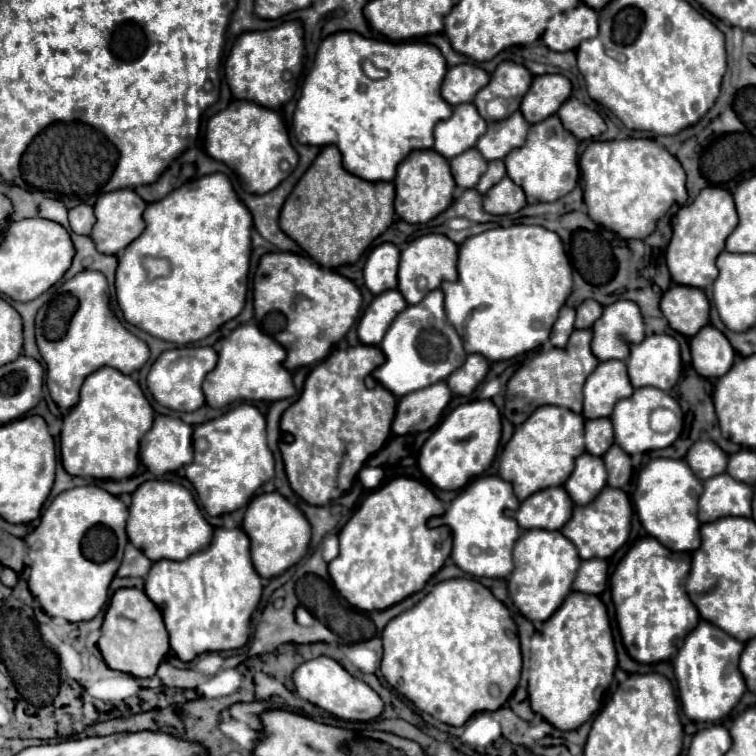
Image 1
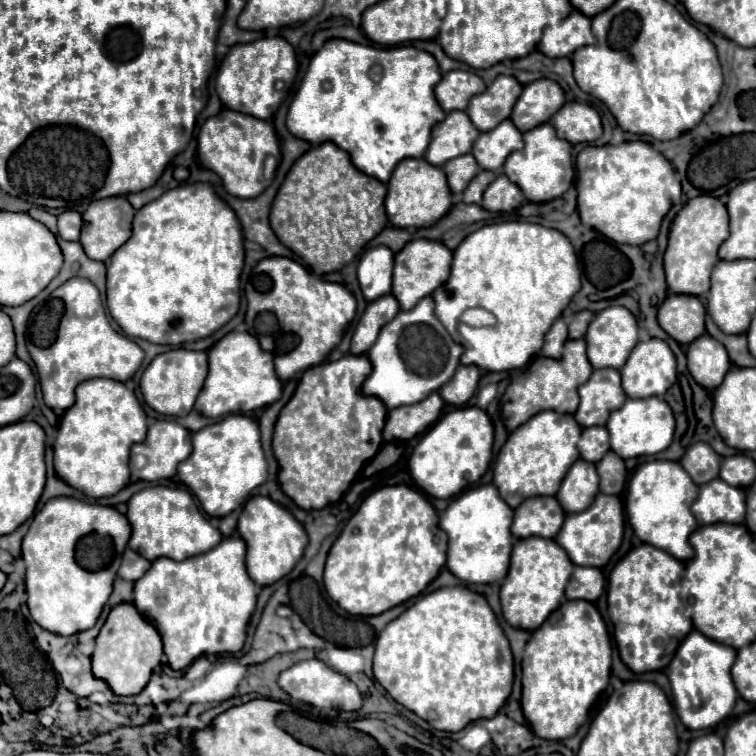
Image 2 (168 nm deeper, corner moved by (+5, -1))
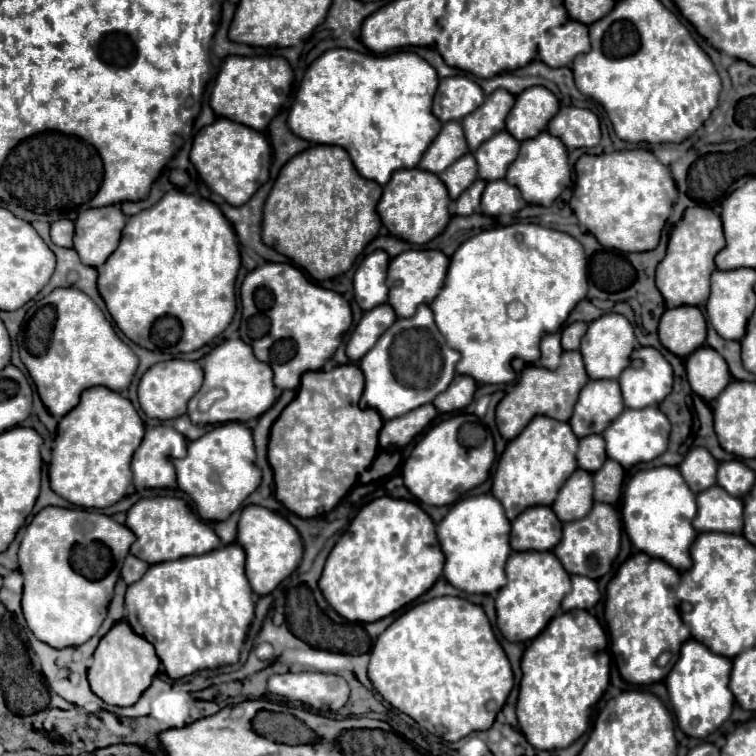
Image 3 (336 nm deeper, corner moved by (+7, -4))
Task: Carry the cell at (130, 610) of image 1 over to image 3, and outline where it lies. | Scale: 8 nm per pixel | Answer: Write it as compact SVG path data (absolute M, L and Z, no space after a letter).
M118 621L102 639L98 649L94 651L92 665L88 669L88 681L92 691L106 701L108 705L134 705L140 695L148 689L152 677L160 669L160 659L156 655L154 645L150 645L144 637L140 637L126 621Z

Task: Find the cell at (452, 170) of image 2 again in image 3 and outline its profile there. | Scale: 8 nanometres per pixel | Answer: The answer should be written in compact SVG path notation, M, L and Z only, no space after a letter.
M466 153L466 157L460 157L454 165L450 165L450 169L444 169L438 177L442 177L450 197L458 199L458 195L464 189L468 189L478 177L478 167L472 153Z

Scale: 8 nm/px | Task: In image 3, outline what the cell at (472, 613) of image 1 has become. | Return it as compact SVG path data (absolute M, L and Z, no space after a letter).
M436 597L436 599L430 599L426 603L418 603L414 607L410 607L406 613L402 613L374 643L372 647L372 657L370 657L370 665L368 665L368 677L370 681L374 683L374 687L378 689L378 693L388 701L392 703L396 709L400 709L402 713L410 715L420 727L428 729L430 733L446 739L446 741L458 741L462 737L466 737L468 733L472 731L484 731L484 729L490 729L498 711L504 707L506 703L506 697L514 685L514 673L512 673L512 667L510 667L510 661L504 653L504 649L500 647L500 643L496 641L496 635L490 627L490 621L486 617L486 613L482 611L480 605L474 605L470 603L468 599L462 599L462 597Z

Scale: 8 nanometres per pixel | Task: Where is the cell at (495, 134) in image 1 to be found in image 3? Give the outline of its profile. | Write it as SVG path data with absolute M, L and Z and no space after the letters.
M506 129L484 141L474 151L478 163L478 177L482 177L484 181L502 179L506 175L510 161L514 161L514 157L518 155L518 149L520 143L514 137L510 137Z

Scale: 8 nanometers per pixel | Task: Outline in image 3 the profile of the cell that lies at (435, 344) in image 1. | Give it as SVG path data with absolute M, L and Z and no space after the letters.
M420 305L414 317L396 319L394 325L382 333L376 345L356 363L366 379L362 393L362 409L374 407L384 419L400 417L424 403L434 401L442 393L456 373L460 353L446 345L442 333L434 325L434 315L428 305Z

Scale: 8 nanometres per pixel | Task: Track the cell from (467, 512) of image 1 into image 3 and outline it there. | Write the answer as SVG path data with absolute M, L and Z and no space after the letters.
M492 493L472 495L456 501L436 527L442 553L446 555L444 577L466 593L496 593L506 585L504 565L510 555L510 521Z

